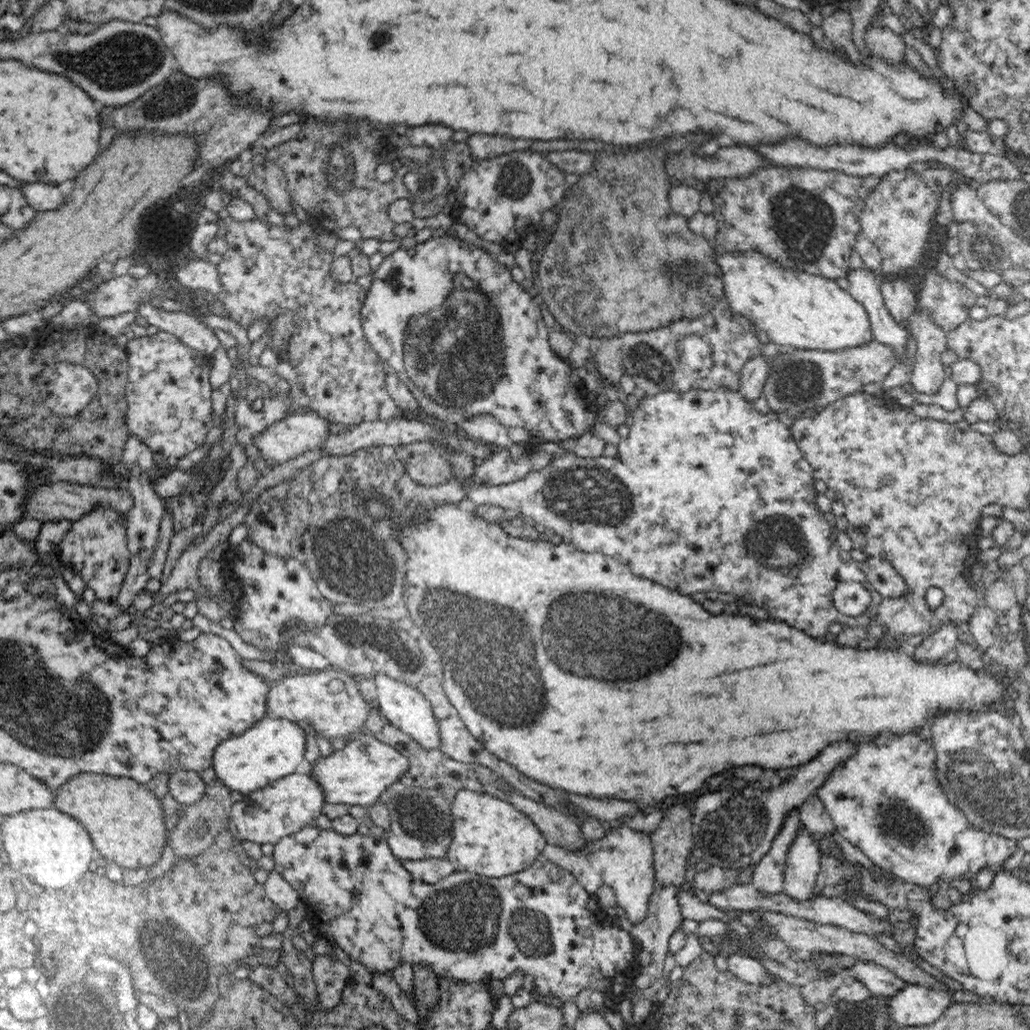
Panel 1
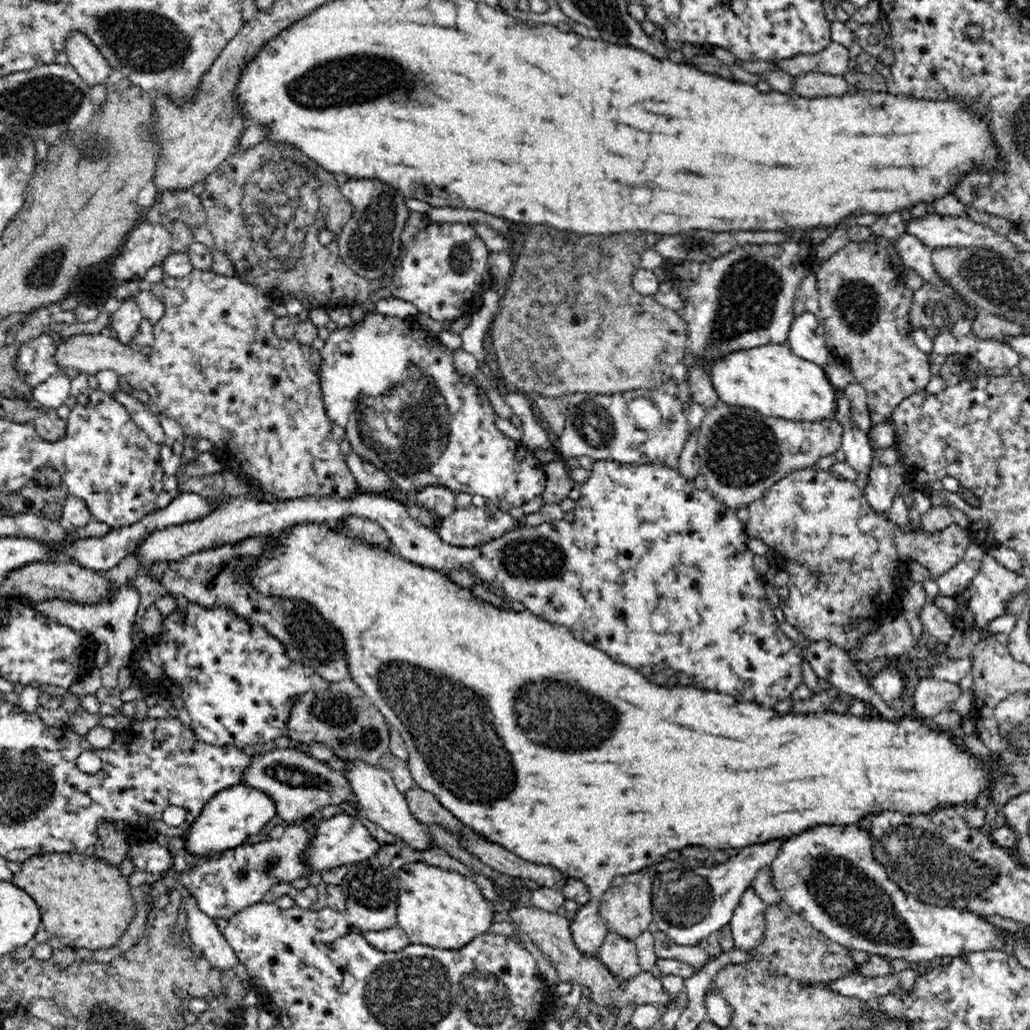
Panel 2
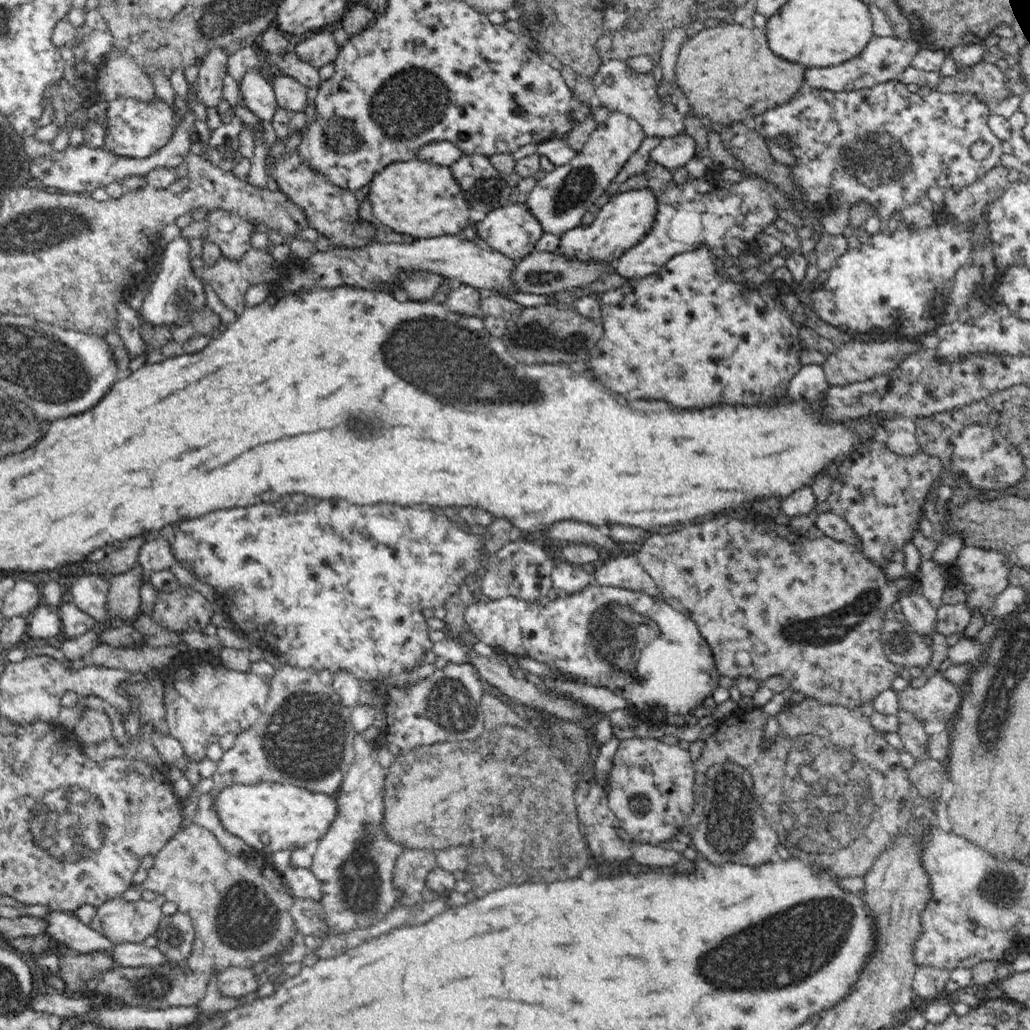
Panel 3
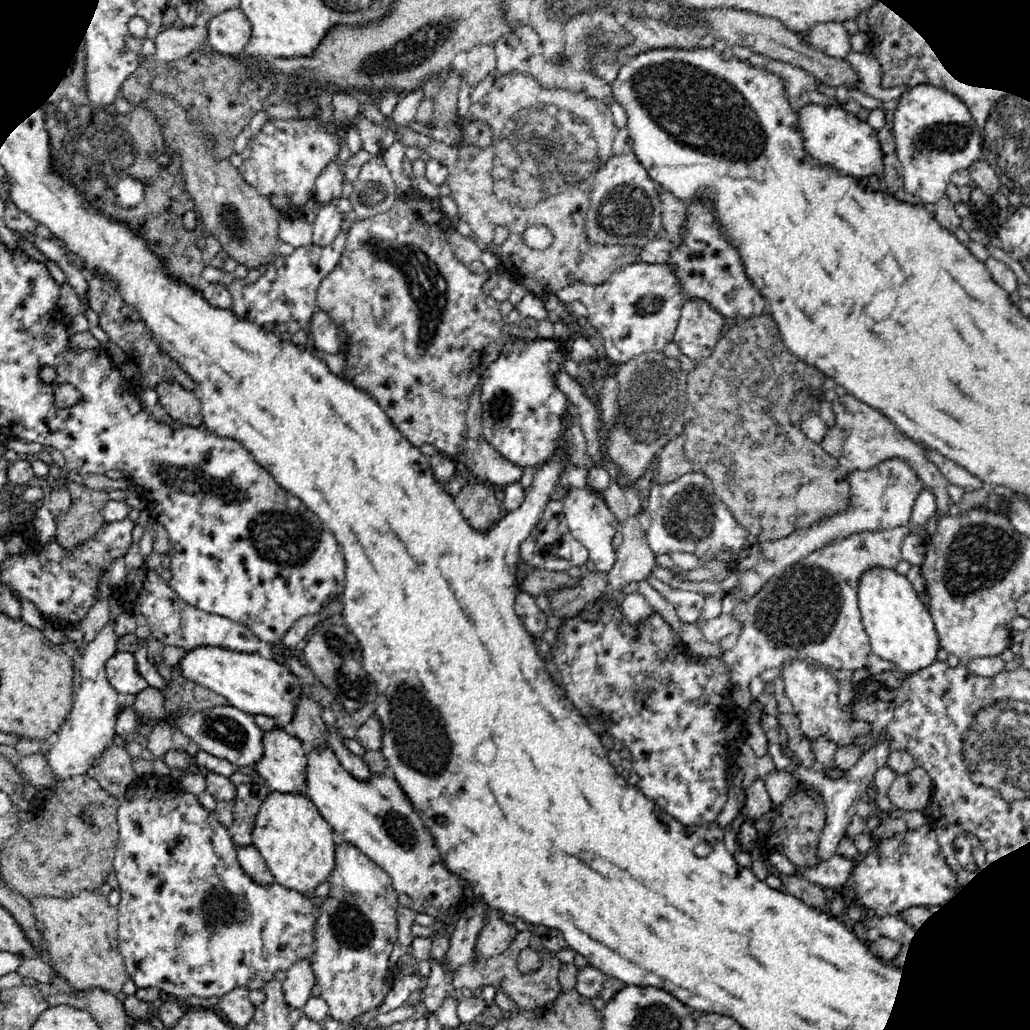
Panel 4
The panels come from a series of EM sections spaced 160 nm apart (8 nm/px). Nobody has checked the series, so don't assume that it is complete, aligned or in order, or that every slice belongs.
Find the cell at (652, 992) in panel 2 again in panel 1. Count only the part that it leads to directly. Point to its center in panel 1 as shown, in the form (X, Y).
(560, 829)

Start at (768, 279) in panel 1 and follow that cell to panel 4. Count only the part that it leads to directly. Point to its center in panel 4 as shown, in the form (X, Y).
(900, 630)

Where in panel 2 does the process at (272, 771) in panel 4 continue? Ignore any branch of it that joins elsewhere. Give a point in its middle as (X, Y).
(341, 841)

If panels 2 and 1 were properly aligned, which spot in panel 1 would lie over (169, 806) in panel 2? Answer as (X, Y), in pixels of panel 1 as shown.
(217, 733)

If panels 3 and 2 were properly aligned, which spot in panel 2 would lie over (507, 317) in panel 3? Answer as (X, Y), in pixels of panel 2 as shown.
(395, 765)

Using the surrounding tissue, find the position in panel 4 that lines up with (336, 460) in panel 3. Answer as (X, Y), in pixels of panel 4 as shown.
(560, 752)

